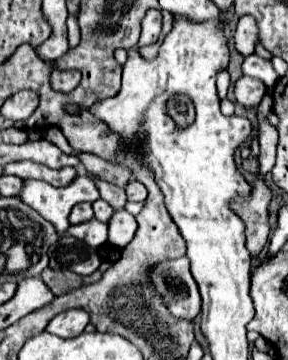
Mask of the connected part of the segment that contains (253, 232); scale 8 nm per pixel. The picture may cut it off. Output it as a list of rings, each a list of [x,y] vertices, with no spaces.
[[[261,175],[251,187],[253,187],[253,191],[251,191],[249,203],[239,207],[237,213],[243,217],[245,227],[247,227],[247,231],[245,231],[245,235],[247,235],[247,249],[251,251],[253,257],[257,257],[259,251],[263,249],[267,237],[269,237],[267,205],[269,205],[269,199],[272,198],[272,192],[263,183]]]

